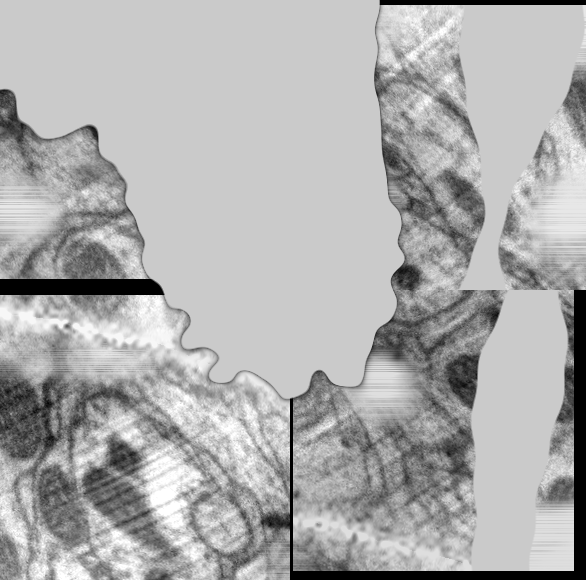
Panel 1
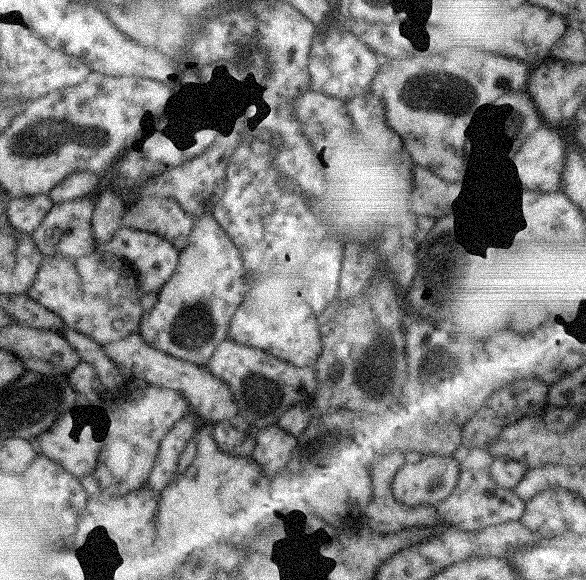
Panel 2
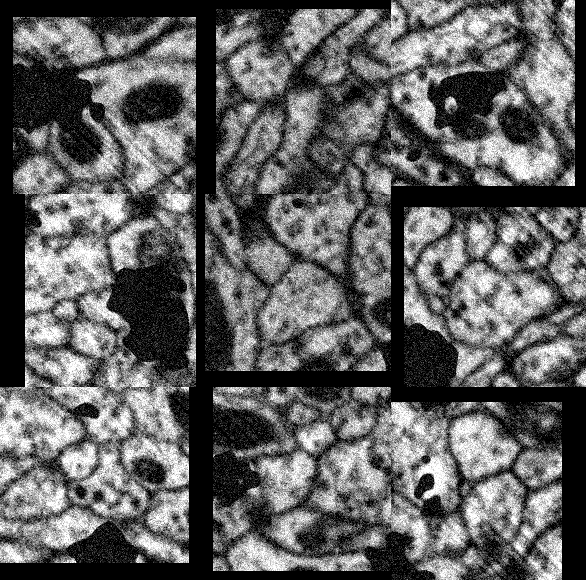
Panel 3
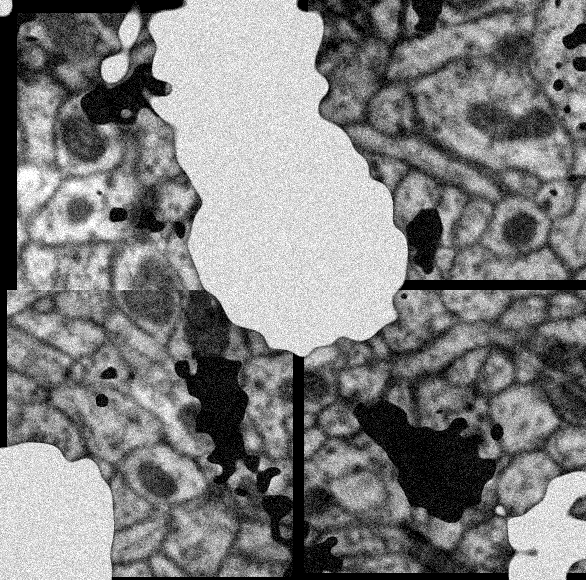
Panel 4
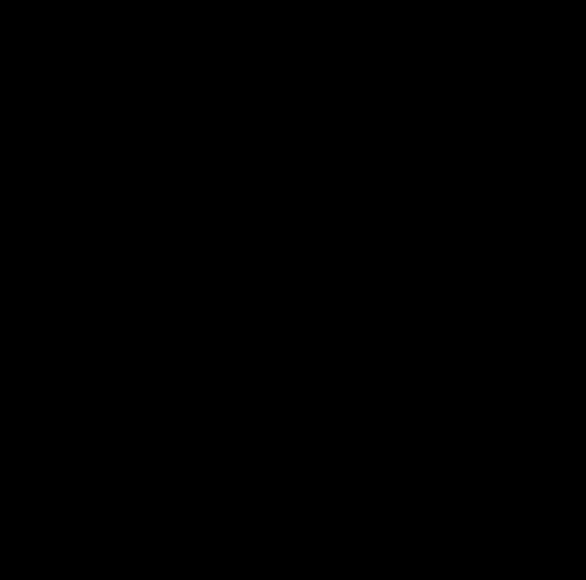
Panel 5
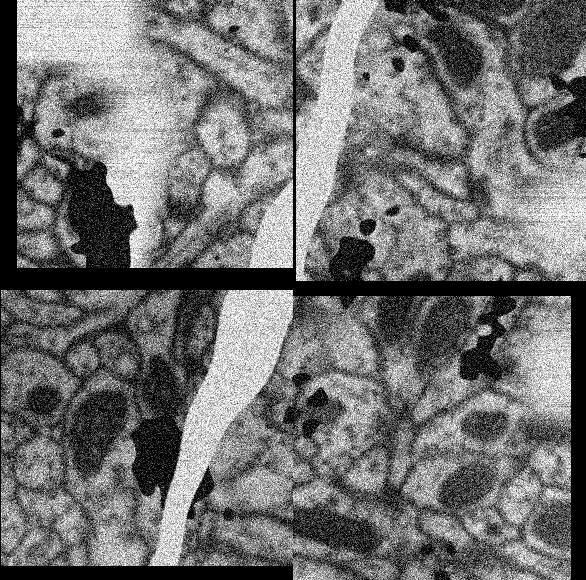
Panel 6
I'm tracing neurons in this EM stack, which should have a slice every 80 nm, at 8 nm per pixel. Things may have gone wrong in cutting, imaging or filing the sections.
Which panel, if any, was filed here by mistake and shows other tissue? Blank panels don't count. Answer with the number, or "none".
1

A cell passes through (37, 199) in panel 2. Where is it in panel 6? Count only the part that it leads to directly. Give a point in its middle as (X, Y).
(40, 184)

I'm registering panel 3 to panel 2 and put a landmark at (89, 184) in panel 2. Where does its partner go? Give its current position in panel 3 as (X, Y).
(474, 172)

